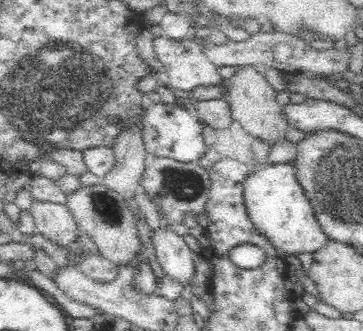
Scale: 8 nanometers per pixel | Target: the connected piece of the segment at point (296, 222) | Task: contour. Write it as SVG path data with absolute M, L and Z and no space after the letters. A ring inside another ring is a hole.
M267 163L257 168L257 172L244 182L243 201L247 217L255 233L266 239L281 255L298 255L302 252L314 253L327 240L317 223L313 207L297 185L291 164Z

